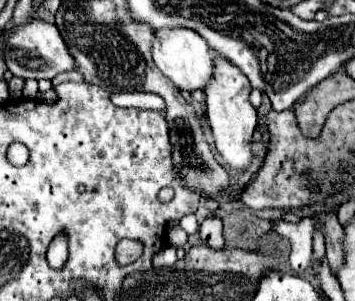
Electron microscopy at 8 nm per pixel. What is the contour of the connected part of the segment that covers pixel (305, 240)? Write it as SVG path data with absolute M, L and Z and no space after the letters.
M303 217L299 223L287 223L287 221L273 221L273 231L277 231L281 237L291 241L291 251L295 259L289 259L293 273L303 273L311 265L313 255L313 229L315 223L309 217Z

